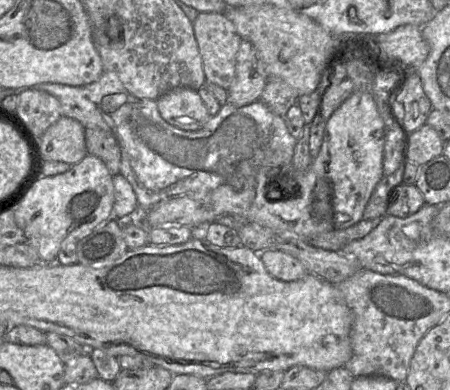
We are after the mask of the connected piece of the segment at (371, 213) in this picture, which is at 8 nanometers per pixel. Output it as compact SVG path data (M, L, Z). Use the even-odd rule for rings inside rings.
M405 161L388 176L383 176L377 183L365 207L363 220L383 218L387 214L388 198L390 192L403 183Z

